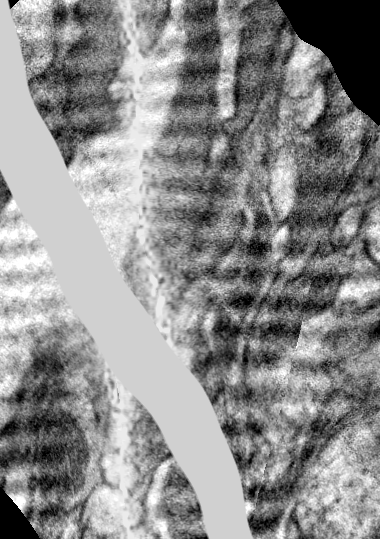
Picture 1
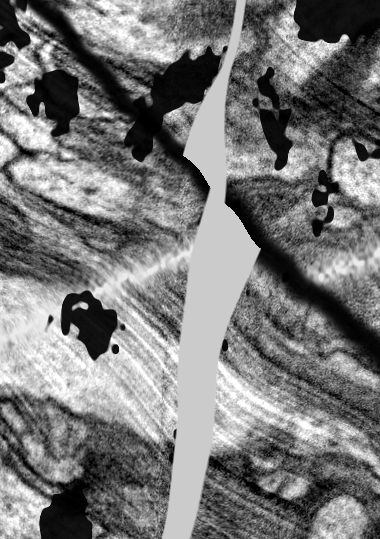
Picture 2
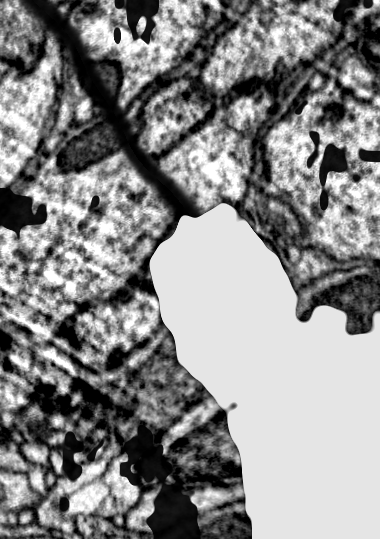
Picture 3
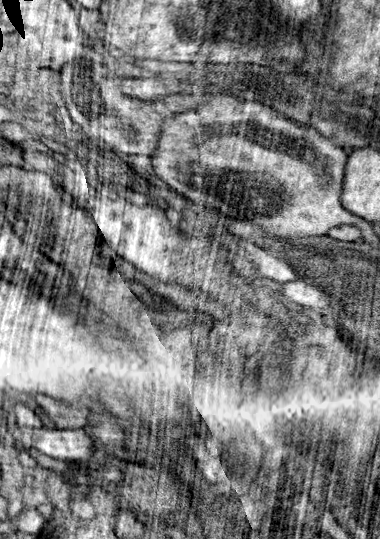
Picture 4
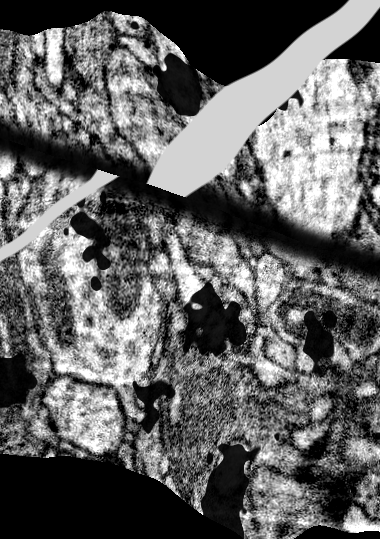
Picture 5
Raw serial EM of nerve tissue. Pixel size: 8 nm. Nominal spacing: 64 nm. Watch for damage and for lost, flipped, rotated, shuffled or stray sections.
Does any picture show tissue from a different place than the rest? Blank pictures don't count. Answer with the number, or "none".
3

